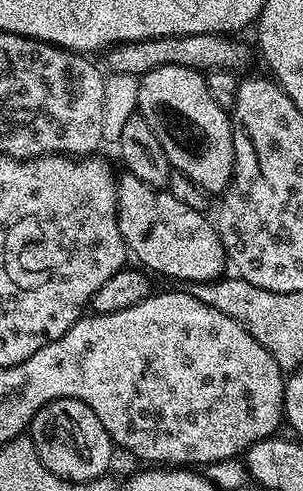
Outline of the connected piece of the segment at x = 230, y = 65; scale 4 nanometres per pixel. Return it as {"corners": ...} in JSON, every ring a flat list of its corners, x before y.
{"corners":[[194,34,193,36,165,36,164,38,150,38,149,40,141,40,140,42,121,42,117,46,110,47,112,74,134,74,142,76,148,74,153,68,161,68,162,66,184,66,185,68,193,68,200,72,209,70,230,70,232,72,240,72,251,62,251,50,243,42,238,42,238,37,224,36,222,34]]}

